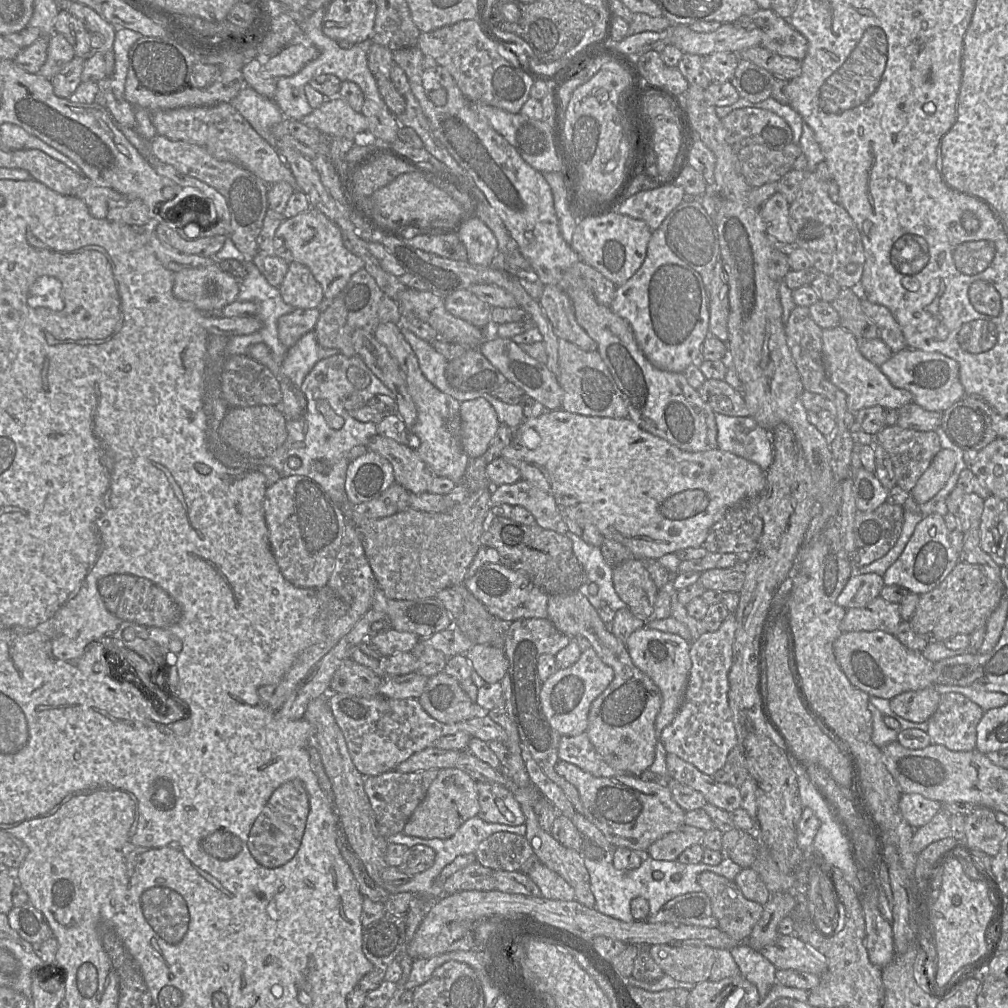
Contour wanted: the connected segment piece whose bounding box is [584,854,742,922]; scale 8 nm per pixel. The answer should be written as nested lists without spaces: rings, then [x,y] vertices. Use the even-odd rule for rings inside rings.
[[[645,854],[641,865],[633,870],[617,870],[611,862],[611,855],[601,859],[584,857],[584,864],[590,876],[590,889],[595,898],[595,909],[623,922],[634,921],[630,902],[636,897],[645,898],[649,902],[649,915],[655,915],[665,903],[673,898],[686,893],[702,891],[697,881],[700,873],[710,871],[735,881],[737,874],[742,869],[728,856],[724,856],[718,865],[709,865],[702,861],[697,864],[683,864],[677,859],[673,861],[655,860]],[[654,871],[661,871],[664,877],[661,880],[653,879]]]

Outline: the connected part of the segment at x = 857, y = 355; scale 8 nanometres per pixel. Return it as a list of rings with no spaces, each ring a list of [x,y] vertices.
[[[841,326],[822,330],[822,353],[827,378],[847,395],[847,406],[853,414],[872,406],[899,409],[914,401],[911,392],[894,387],[880,368],[862,355],[856,337]]]

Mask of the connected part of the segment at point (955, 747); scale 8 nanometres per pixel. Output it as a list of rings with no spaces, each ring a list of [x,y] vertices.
[[[958,692],[941,694],[935,713],[928,720],[927,733],[934,744],[952,751],[976,749],[976,727],[984,710]]]

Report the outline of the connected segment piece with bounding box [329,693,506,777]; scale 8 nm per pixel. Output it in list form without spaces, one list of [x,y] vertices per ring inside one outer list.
[[[330,693],[329,704],[344,735],[352,761],[364,777],[395,770],[413,754],[432,747],[440,737],[459,731],[485,742],[492,740],[504,744],[506,742],[505,730],[487,713],[469,720],[444,724],[432,718],[415,698],[392,699],[383,696],[362,698],[349,694]]]

